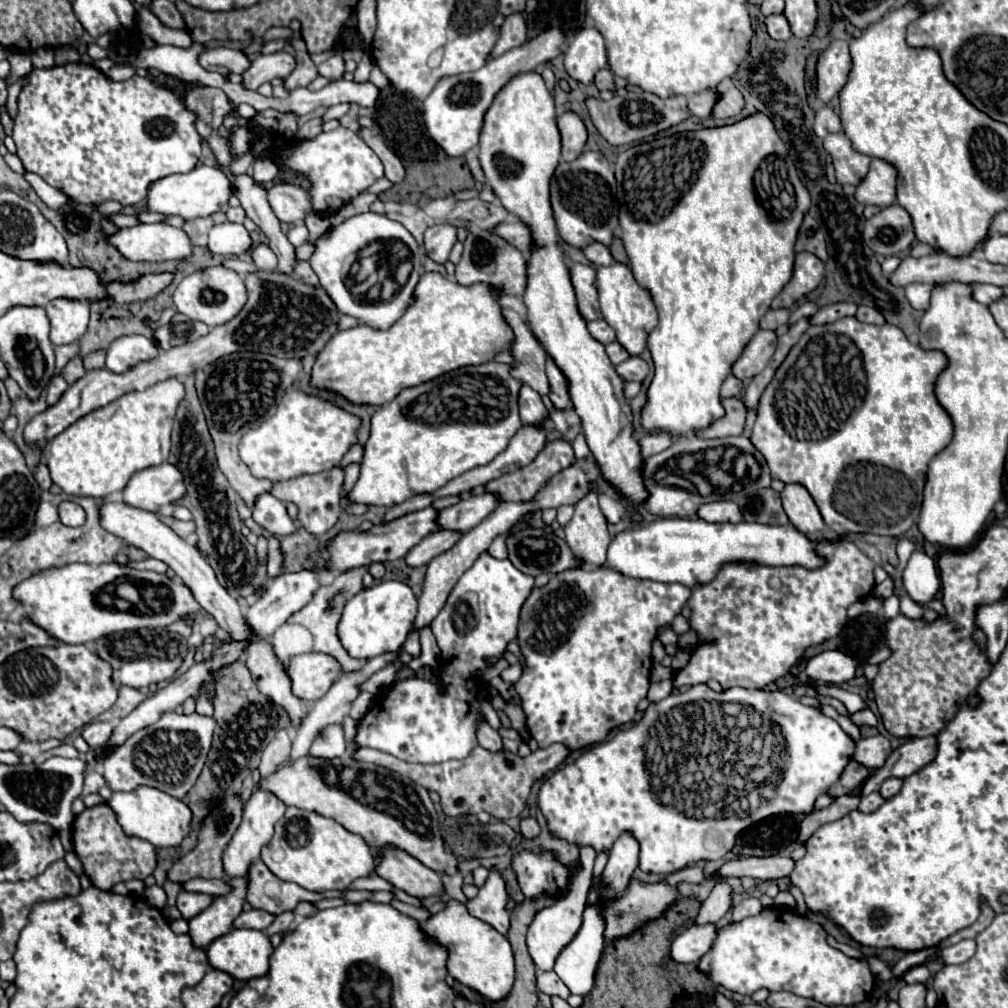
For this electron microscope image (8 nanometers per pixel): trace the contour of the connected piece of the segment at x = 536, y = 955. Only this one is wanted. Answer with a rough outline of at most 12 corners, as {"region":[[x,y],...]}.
{"region":[[579,849],[582,870],[567,894],[539,910],[527,948],[539,970],[553,970],[583,924],[597,853]]}

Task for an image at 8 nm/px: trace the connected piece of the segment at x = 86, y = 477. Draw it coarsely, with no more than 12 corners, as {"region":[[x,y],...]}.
{"region":[[179,378],[79,418],[49,444],[65,494],[105,498],[167,460]]}

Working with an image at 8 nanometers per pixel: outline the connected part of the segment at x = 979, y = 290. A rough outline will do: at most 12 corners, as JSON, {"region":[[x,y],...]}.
{"region":[[973,284],[975,300],[987,306],[1005,296],[993,284]]}

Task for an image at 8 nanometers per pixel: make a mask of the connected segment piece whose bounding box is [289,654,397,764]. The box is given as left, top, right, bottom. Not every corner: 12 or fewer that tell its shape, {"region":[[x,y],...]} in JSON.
{"region":[[397,654],[367,660],[351,678],[341,678],[309,714],[293,738],[289,764],[309,754],[319,732],[341,724],[357,686]]}

